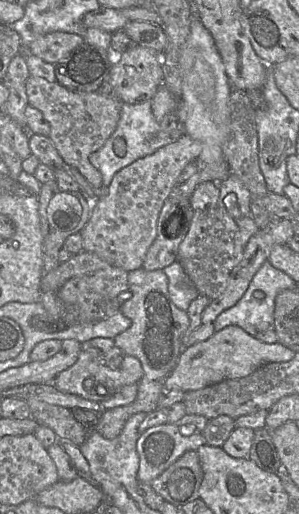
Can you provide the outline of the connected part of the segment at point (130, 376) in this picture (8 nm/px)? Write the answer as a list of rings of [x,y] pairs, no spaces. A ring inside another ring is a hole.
[[[93,338],[81,343],[81,350],[77,361],[68,369],[62,371],[56,376],[53,384],[57,389],[63,392],[75,394],[95,402],[104,402],[104,399],[110,399],[115,393],[125,385],[139,383],[143,377],[143,368],[141,362],[130,355],[125,355],[122,350],[116,346],[112,338]],[[116,356],[122,356],[120,368],[112,369],[109,362]],[[87,378],[93,378],[98,383],[97,391],[86,389],[84,381]]]

